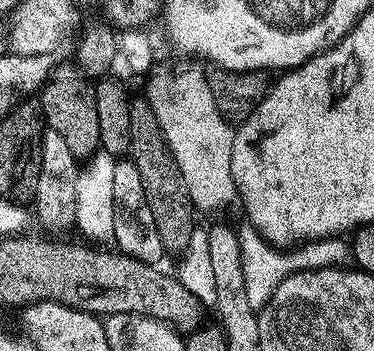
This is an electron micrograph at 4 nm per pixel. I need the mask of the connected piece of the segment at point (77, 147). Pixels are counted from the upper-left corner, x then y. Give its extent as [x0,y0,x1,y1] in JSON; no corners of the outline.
[38,64,100,159]

